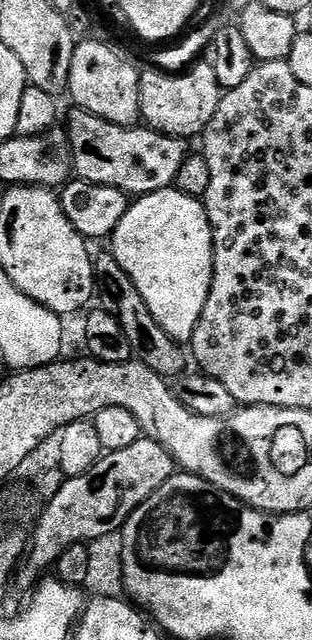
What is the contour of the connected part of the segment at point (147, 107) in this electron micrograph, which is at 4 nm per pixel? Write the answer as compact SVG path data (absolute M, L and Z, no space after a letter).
M197 61L180 73L170 73L160 69L141 71L139 81L139 105L144 126L152 127L160 135L171 135L174 139L192 140L192 135L200 136L207 129L219 101L223 88L215 81L215 69L207 61Z

